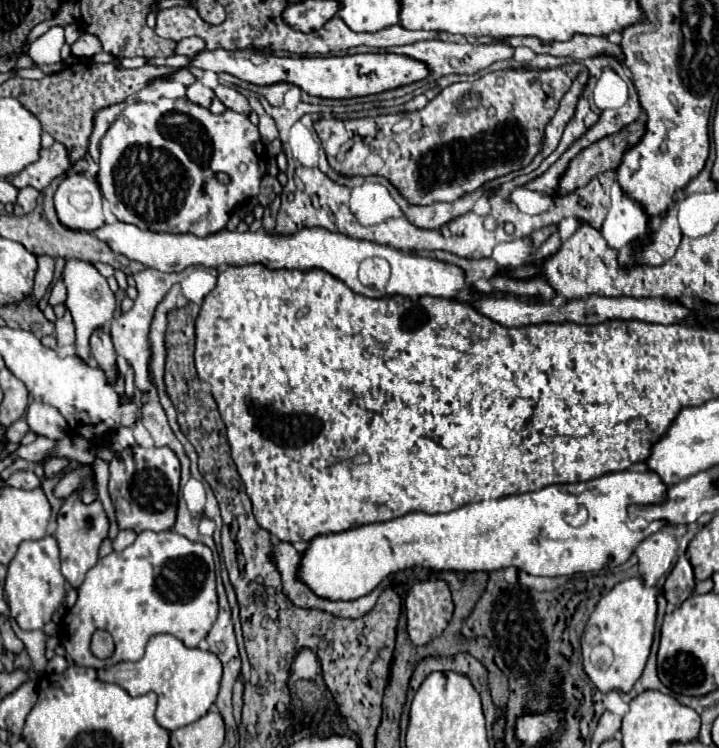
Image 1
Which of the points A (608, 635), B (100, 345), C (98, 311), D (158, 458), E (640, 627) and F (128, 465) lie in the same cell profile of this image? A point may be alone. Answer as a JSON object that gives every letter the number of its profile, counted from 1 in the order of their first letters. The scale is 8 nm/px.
{"A":1,"B":2,"C":3,"D":4,"E":1,"F":4}

